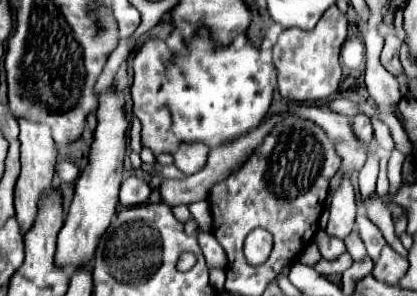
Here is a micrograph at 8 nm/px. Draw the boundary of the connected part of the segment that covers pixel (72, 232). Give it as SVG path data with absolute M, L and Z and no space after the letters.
M113 87L99 95L99 107L97 107L97 127L95 137L89 151L89 165L83 169L83 173L77 179L75 185L75 197L67 211L65 225L59 231L57 237L57 255L55 263L59 267L65 265L85 265L93 259L97 241L101 233L109 227L113 215L117 213L117 195L119 185L123 179L123 159L127 155L127 115L123 107L121 93L113 93Z

